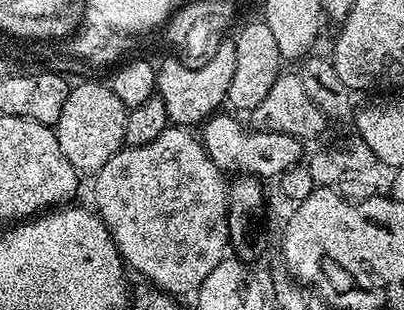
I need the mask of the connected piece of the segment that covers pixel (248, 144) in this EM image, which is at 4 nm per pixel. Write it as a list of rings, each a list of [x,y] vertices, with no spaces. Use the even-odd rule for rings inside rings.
[[[224,115],[209,116],[198,132],[198,139],[203,144],[206,154],[214,162],[214,166],[220,168],[221,172],[255,176],[261,181],[268,182],[271,176],[272,179],[279,178],[283,172],[297,167],[305,159],[306,153],[304,154],[304,148],[300,145],[303,144],[301,137],[279,130],[243,128],[236,121],[239,119],[235,115]]]

